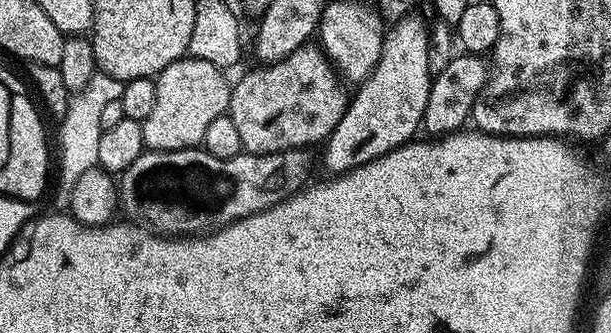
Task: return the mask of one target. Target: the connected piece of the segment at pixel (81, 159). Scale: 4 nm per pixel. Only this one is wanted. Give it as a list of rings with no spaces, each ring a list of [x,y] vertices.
[[[95,71],[86,88],[81,93],[71,97],[68,112],[59,121],[60,132],[58,134],[58,146],[62,151],[57,151],[56,162],[62,165],[62,179],[57,183],[56,190],[69,190],[72,192],[72,184],[84,176],[84,172],[95,169],[98,166],[96,151],[100,149],[100,136],[102,125],[100,124],[101,109],[106,104],[121,101],[126,83],[108,76],[102,71]]]

